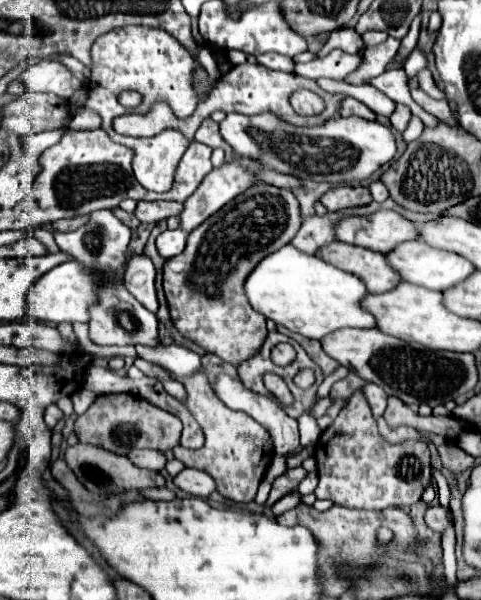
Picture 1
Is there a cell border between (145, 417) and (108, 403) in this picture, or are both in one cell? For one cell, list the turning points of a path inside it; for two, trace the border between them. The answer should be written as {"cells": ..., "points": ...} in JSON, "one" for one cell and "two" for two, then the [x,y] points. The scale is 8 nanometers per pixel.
{"cells":"one","points":[[122,418]]}

